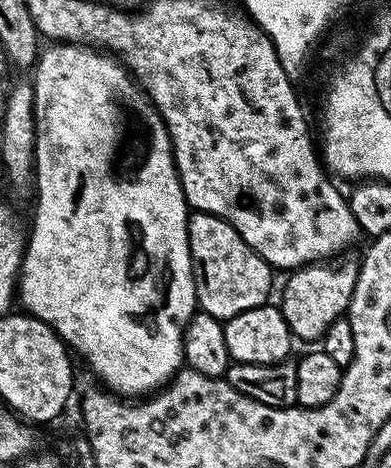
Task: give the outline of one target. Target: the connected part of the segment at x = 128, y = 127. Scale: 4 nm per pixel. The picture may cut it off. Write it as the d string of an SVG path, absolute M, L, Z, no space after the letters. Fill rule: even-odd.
M51 44L40 53L34 67L33 85L35 88L35 173L33 175L34 189L39 189L39 199L35 202L35 223L32 224L31 230L29 226L29 237L25 242L25 249L23 251L23 269L19 276L19 284L17 287L17 302L26 313L30 314L32 318L41 320L47 326L53 327L56 334L63 339L64 343L76 355L80 354L81 357L87 361L87 366L92 375L110 393L116 396L147 396L152 392L164 387L179 369L184 365L185 359L183 356L183 328L186 326L191 315L196 313L197 303L195 300L195 277L191 271L191 253L189 252L189 240L187 239L187 219L189 217L189 207L185 196L183 195L183 189L179 183L179 173L175 167L175 157L171 151L171 137L167 131L167 126L163 123L163 117L157 112L157 108L148 98L147 93L144 92L143 87L139 85L131 76L131 71L123 65L122 61L118 57L112 56L107 52L100 52L98 49L90 46L80 46L78 44Z

